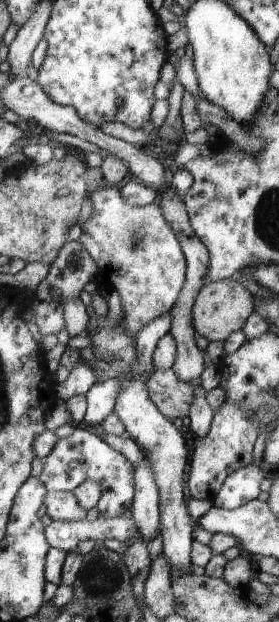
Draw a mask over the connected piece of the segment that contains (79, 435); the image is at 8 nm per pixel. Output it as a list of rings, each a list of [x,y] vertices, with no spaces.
[[[75,425],[75,431],[65,437],[58,439],[53,452],[43,460],[43,473],[38,481],[45,485],[49,492],[73,492],[86,480],[96,480],[101,483],[102,497],[98,502],[99,512],[106,518],[119,518],[132,505],[134,499],[134,466],[119,452],[105,443],[102,436],[95,429],[83,425]]]

